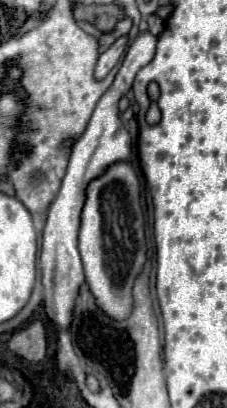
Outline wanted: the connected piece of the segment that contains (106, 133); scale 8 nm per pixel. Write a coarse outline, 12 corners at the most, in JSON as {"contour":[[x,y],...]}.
{"contour":[[145,30],[71,148],[43,230],[45,312],[69,328],[85,282],[77,248],[85,192],[127,162],[117,102],[155,56]]}

